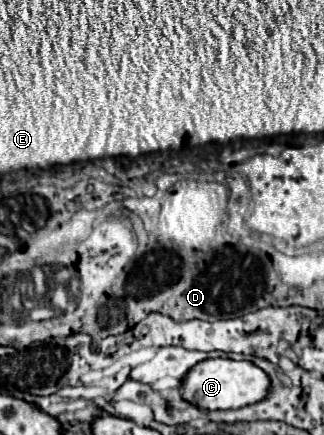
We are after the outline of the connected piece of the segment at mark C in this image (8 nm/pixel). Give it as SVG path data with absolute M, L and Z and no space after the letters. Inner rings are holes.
M204 359L196 363L182 381L182 399L212 411L212 409L240 409L244 405L256 403L266 397L270 379L250 361L232 361L232 359Z

